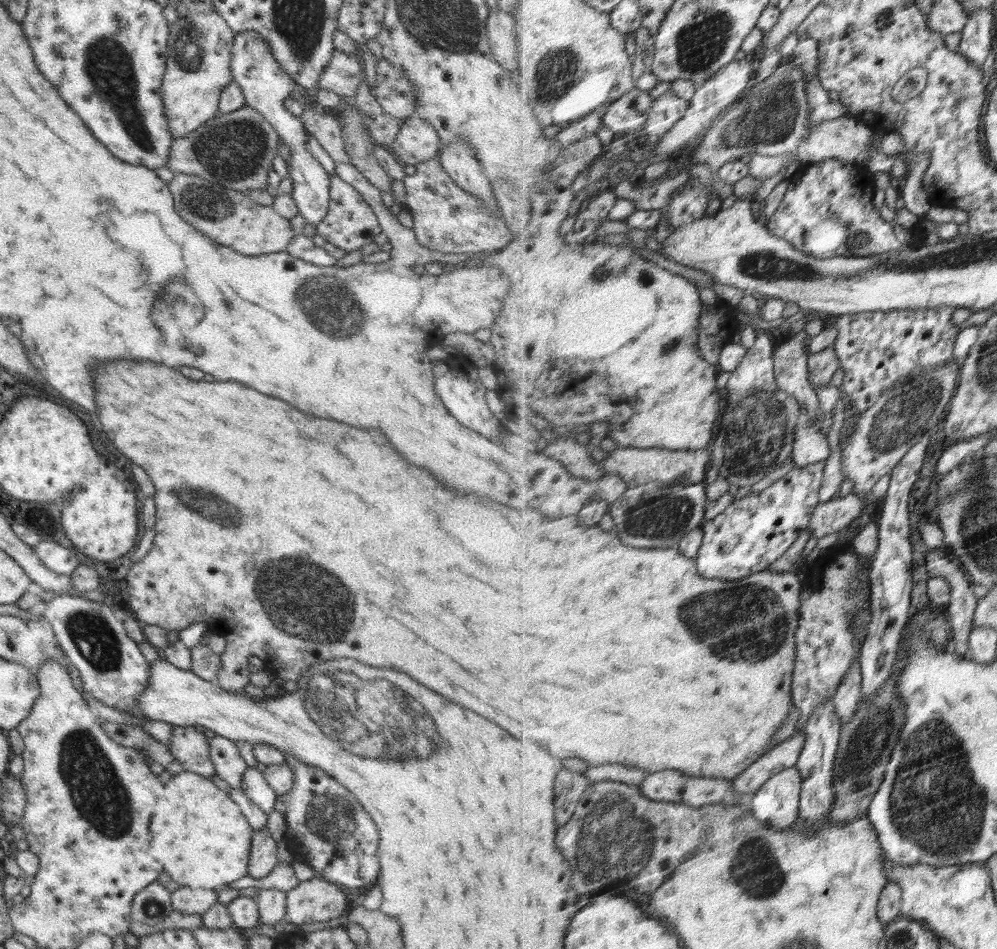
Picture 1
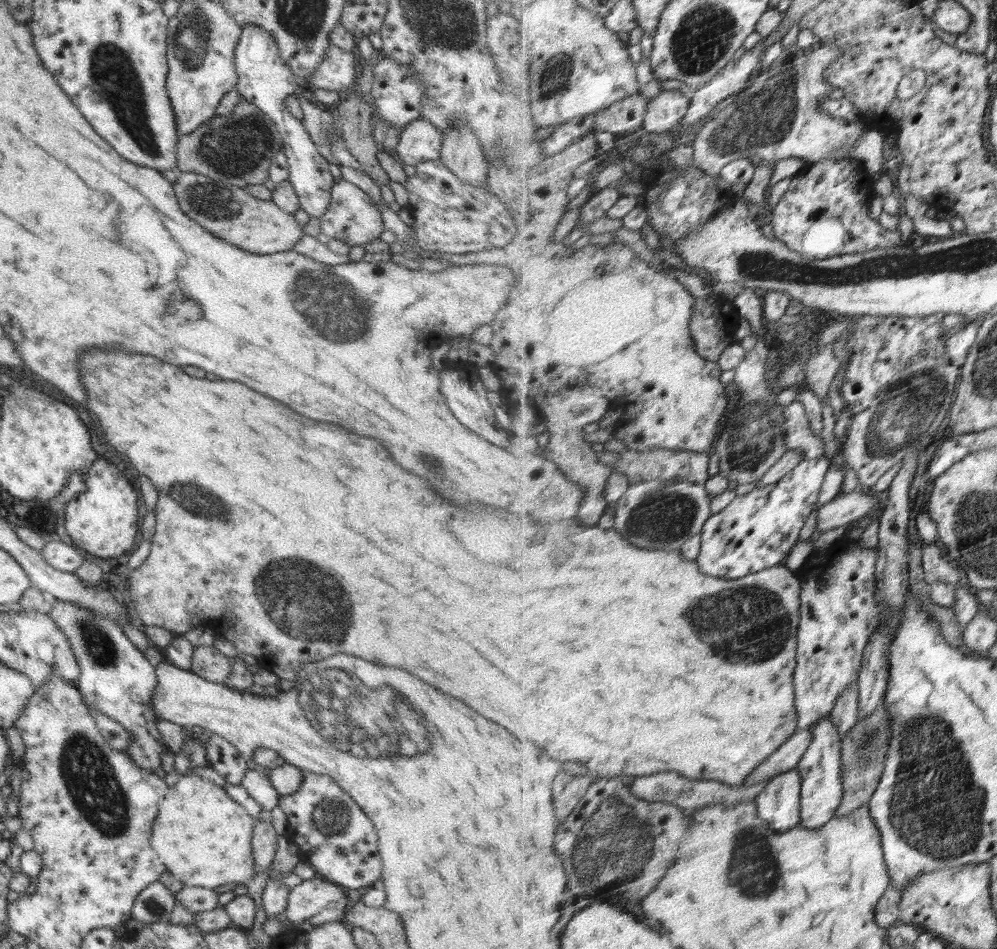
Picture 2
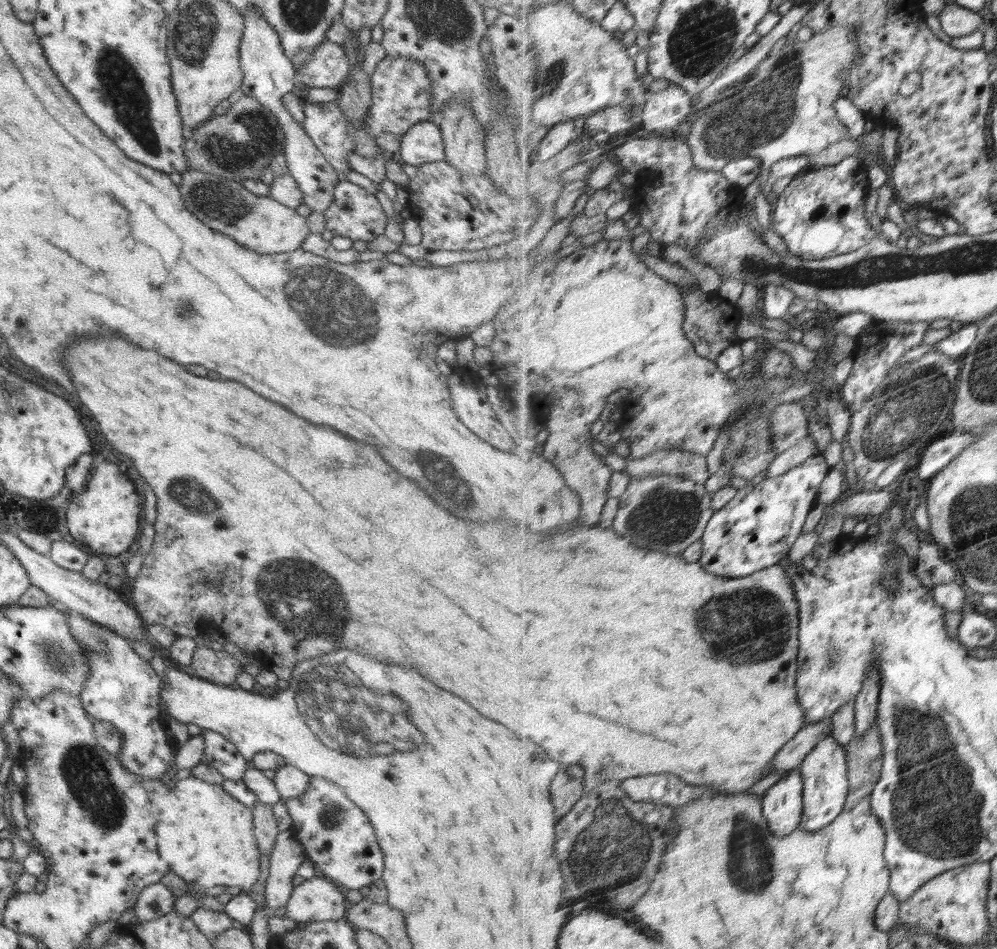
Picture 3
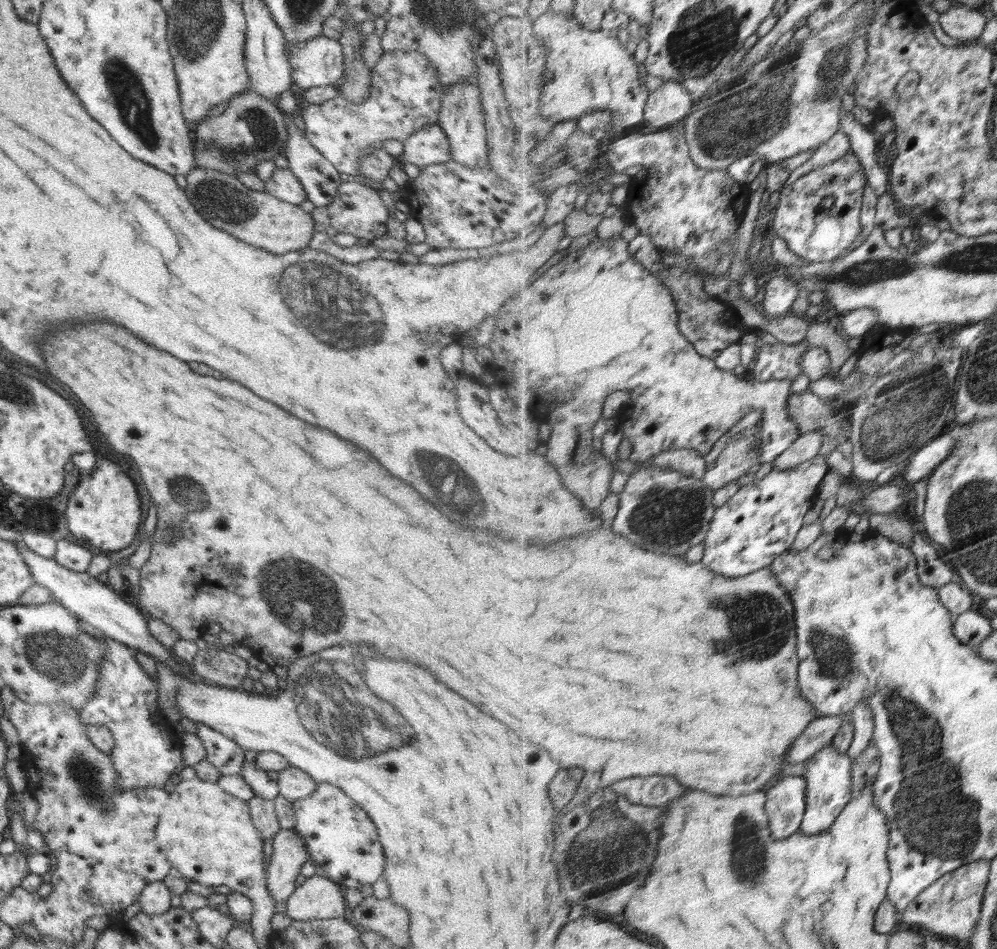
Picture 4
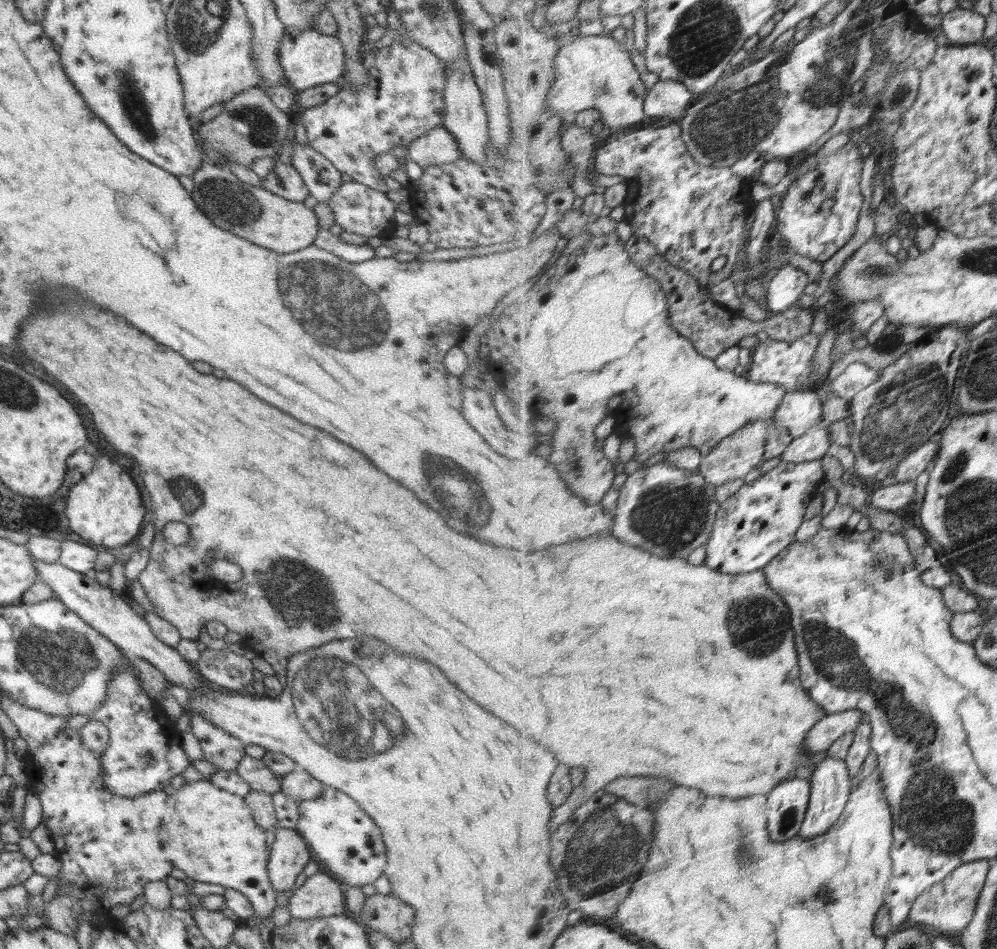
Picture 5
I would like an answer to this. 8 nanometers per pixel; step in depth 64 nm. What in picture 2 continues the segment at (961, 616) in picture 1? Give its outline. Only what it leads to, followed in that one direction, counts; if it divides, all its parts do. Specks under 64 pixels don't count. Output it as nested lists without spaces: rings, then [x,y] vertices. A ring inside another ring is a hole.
[[[927,545],[923,549],[924,562],[923,570],[925,571],[925,581],[930,586],[936,585],[937,582],[948,582],[958,586],[958,602],[953,606],[954,614],[956,615],[959,624],[959,630],[964,638],[968,624],[979,613],[979,602],[975,595],[972,595],[969,590],[961,584],[962,576],[960,570],[956,570],[949,560],[944,559],[944,552],[940,546]]]

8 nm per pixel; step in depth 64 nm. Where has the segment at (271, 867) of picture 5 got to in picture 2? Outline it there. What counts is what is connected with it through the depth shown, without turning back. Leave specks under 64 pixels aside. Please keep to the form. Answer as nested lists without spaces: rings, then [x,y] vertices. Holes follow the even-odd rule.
[[[286,835],[277,836],[277,849],[272,859],[272,870],[262,895],[262,906],[267,918],[274,919],[278,914],[286,910],[289,888],[276,879],[276,875],[286,875],[294,871],[300,861],[299,848],[295,842],[291,842]]]

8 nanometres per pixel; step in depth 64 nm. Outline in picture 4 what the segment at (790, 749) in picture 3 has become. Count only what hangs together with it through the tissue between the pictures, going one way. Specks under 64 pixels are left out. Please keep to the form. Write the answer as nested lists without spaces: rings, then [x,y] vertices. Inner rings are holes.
[[[852,712],[818,718],[791,748],[789,760],[787,760],[789,765],[808,761],[823,748],[833,744],[850,718],[853,718]]]

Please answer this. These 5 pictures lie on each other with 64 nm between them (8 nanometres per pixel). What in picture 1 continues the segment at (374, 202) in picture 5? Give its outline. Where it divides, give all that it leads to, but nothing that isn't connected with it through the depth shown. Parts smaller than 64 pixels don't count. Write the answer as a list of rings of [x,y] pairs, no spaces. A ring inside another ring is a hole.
[[[330,176],[330,204],[326,216],[316,225],[316,234],[333,246],[344,250],[346,253],[360,251],[363,246],[374,243],[374,239],[382,232],[378,219],[372,207],[364,197],[350,184],[338,176]]]

